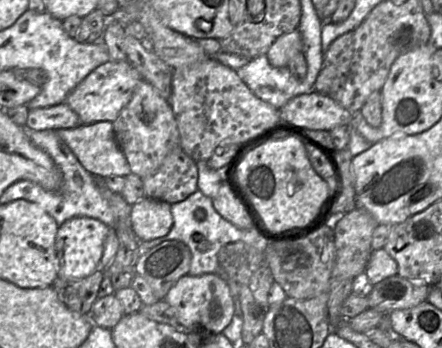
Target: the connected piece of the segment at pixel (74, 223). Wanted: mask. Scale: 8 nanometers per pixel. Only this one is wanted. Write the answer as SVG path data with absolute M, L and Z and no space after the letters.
M74 217L58 227L55 250L58 252L58 278L84 278L99 268L110 227L98 219Z

